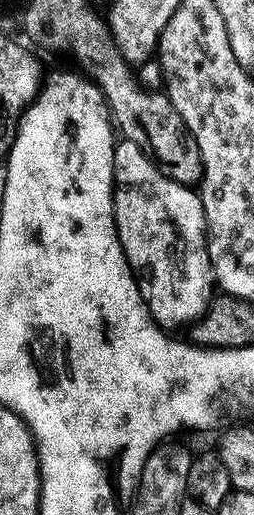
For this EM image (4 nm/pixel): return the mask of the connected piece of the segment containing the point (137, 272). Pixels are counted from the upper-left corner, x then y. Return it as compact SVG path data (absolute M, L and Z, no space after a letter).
M126 139L115 146L113 179L119 242L151 318L164 331L195 325L210 307L217 289L207 250L202 196L167 177L147 151Z

